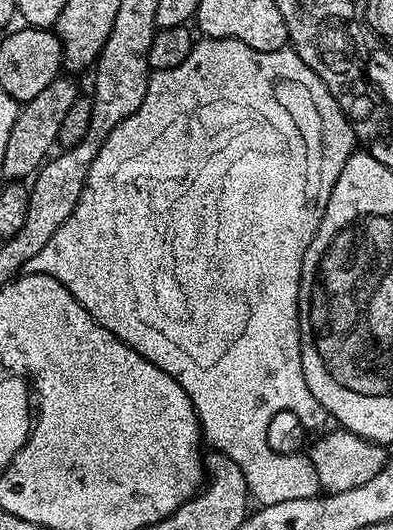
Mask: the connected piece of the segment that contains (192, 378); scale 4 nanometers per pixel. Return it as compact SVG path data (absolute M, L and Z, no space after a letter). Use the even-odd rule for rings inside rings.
M203 37L196 40L189 51L189 59L181 63L181 67L160 69L152 72L145 99L129 119L117 123L109 139L97 153L97 159L89 167L87 186L69 219L57 227L53 239L29 259L29 263L21 266L23 273L44 273L57 283L61 283L117 339L121 339L133 351L137 351L149 363L161 367L165 375L169 375L189 395L199 416L199 428L202 436L212 441L214 448L225 454L237 467L241 467L241 475L245 475L248 494L259 500L260 506L273 503L289 503L289 499L309 499L318 497L321 486L317 477L317 467L313 467L310 456L293 453L278 453L269 447L269 422L273 415L281 411L293 411L297 419L301 419L304 430L328 428L329 414L321 403L309 391L309 383L305 383L305 371L301 367L301 331L299 330L299 280L303 256L313 243L313 235L317 227L321 227L321 219L325 215L325 207L329 195L333 191L333 183L337 183L337 175L341 175L341 167L356 152L357 138L351 130L351 124L345 119L341 107L337 107L337 99L329 95L329 87L321 83L318 75L288 47L277 51L257 51L244 41L237 39L217 39Z

